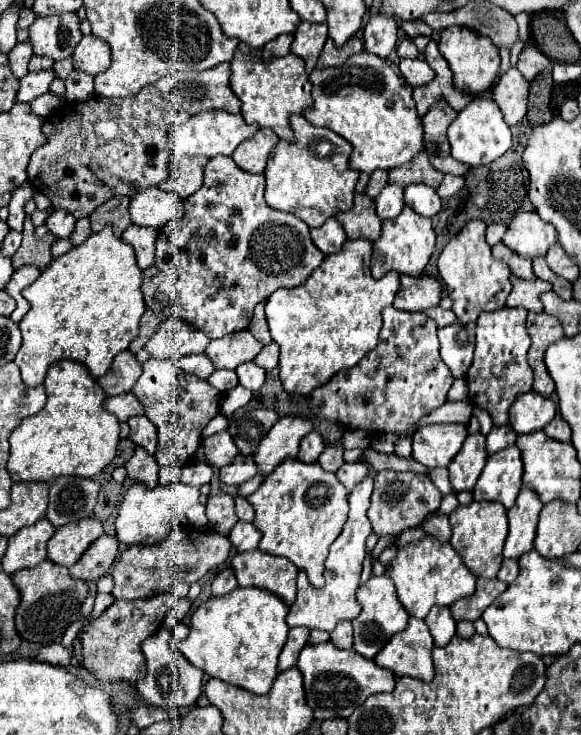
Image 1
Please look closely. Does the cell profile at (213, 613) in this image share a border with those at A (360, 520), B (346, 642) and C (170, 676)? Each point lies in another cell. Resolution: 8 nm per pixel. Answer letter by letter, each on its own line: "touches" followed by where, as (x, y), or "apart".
A: touches (285, 619)
B: apart
C: touches (186, 658)

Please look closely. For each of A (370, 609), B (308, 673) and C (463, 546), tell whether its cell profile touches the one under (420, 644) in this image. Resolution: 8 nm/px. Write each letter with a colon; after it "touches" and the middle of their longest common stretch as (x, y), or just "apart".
A: touches (392, 636)
B: touches (384, 667)
C: apart

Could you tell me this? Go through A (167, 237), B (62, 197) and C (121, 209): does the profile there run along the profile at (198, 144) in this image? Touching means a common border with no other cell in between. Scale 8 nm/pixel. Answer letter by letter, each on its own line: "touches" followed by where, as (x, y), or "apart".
A: touches (220, 155)
B: touches (167, 132)
C: apart

